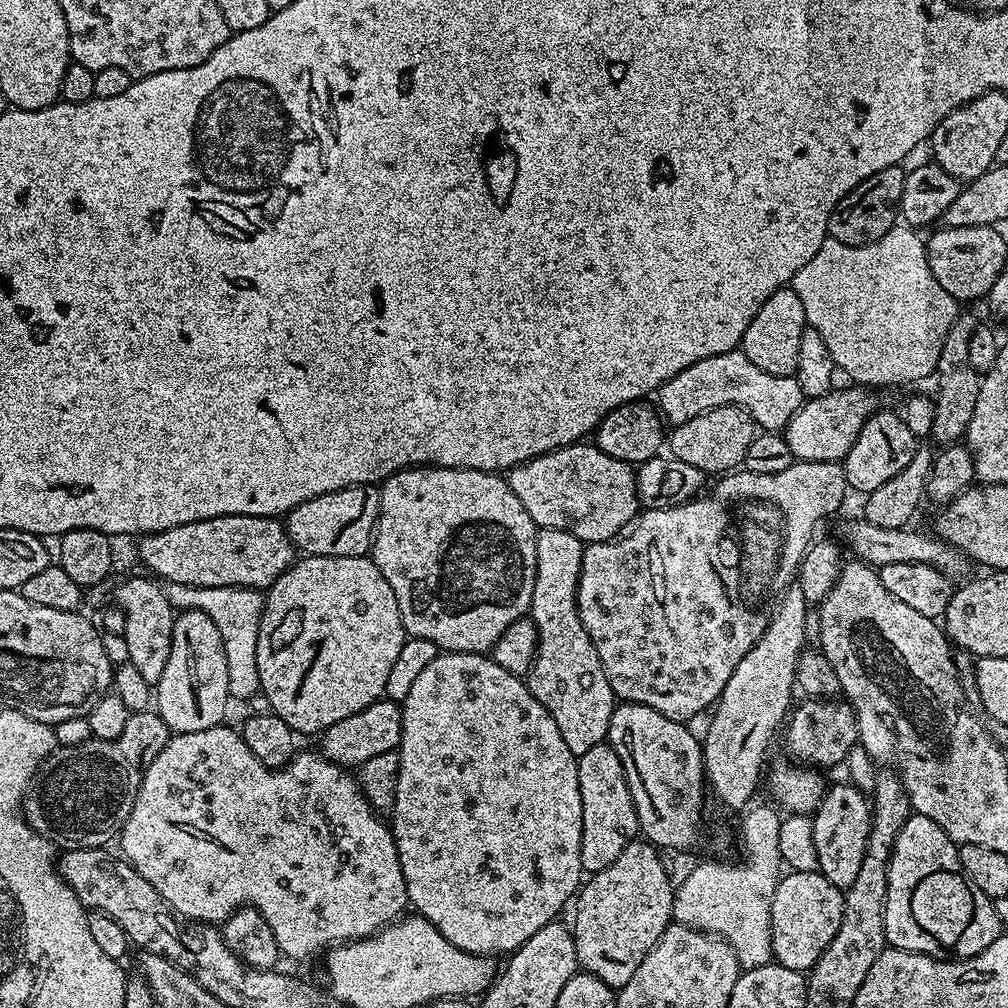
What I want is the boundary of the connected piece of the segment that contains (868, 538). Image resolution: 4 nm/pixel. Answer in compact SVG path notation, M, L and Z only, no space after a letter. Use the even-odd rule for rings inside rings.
M844 520L837 526L836 532L844 539L843 547L853 552L857 561L872 565L879 569L890 566L890 562L914 562L915 564L933 564L939 572L949 578L957 578L970 567L970 561L963 552L959 552L953 544L947 544L935 534L927 536L924 532L915 532L912 526L902 528L883 528L874 526L869 520Z

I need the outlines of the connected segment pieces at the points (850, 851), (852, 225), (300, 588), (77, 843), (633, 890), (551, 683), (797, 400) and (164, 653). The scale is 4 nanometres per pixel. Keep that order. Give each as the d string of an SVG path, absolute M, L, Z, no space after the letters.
M850 782L836 784L825 791L812 816L814 847L818 850L818 870L827 880L841 890L847 890L858 878L862 858L866 854L866 842L872 829L870 800Z
M895 164L878 174L870 174L854 190L850 190L834 206L828 223L829 237L850 246L862 246L885 236L891 228L897 227L905 169Z
M304 556L303 558L297 559L266 590L266 595L264 596L264 612L261 614L261 624L257 636L257 668L258 678L260 679L259 691L263 692L264 697L268 699L269 709L275 712L278 718L282 718L282 722L286 722L286 726L290 726L293 732L299 734L301 737L312 735L312 737L315 737L330 726L334 726L334 722L342 722L342 718L350 718L350 714L358 714L362 710L366 710L366 706L370 706L375 700L381 699L384 696L386 678L390 678L390 670L394 666L394 661L398 659L398 653L402 651L402 646L406 639L406 633L402 626L402 614L398 614L398 598L394 598L394 590L390 590L390 582L386 582L386 578L382 578L382 570L378 570L378 566L368 556Z
M155 710L133 711L129 715L122 734L113 740L95 738L82 742L78 746L57 747L45 758L32 775L32 782L24 794L22 811L28 825L42 838L51 840L57 849L69 852L79 848L98 848L107 845L108 839L115 837L123 828L134 798L142 786L144 771L148 764L162 754L168 745L170 730L164 719Z
M643 838L632 840L606 870L591 873L583 881L578 895L575 897L576 917L570 920L572 937L574 938L574 950L576 951L576 963L581 969L594 978L602 978L606 986L618 990L630 982L634 970L642 966L642 958L662 938L662 930L673 923L672 918L672 897L674 895L673 881L668 881L668 872L664 869L664 860L660 856L655 844L648 843Z
M542 528L536 534L536 577L534 578L534 594L530 615L538 630L538 646L536 660L532 663L526 677L529 690L550 710L550 718L558 722L558 730L566 746L579 758L594 746L605 743L608 739L608 727L612 711L618 703L616 696L610 690L610 682L606 682L606 670L602 670L602 662L598 658L598 650L594 650L594 642L590 642L590 634L586 634L586 626L582 626L582 618L576 606L576 590L578 578L582 570L582 554L586 547L585 541L566 530Z
M742 350L714 354L714 358L702 358L702 362L694 362L694 366L686 366L682 374L674 374L655 393L655 403L661 416L669 425L690 422L698 414L708 408L721 408L734 405L746 410L756 424L757 429L765 432L779 433L787 428L790 418L804 404L805 397L795 375L779 376L766 374L746 358Z
M132 576L114 588L114 604L122 610L122 614L126 614L126 630L123 636L126 638L126 646L130 646L128 663L138 668L148 685L154 686L162 678L162 670L166 670L166 658L170 658L175 617L165 589L155 579L144 576Z

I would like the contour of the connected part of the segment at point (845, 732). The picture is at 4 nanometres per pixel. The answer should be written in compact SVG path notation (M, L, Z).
M804 698L791 709L786 720L788 733L784 736L784 744L801 761L815 766L817 769L832 768L843 765L846 754L858 742L856 731L856 714L852 711L852 705L840 698Z

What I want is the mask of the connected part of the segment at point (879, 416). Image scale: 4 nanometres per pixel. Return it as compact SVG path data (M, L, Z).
M877 410L870 419L862 426L854 446L850 446L847 456L842 463L844 466L844 477L849 489L854 493L867 494L878 490L878 486L890 482L898 470L906 470L910 466L910 458L914 458L918 447L918 438L910 434L906 422L902 422L899 411L884 412Z

